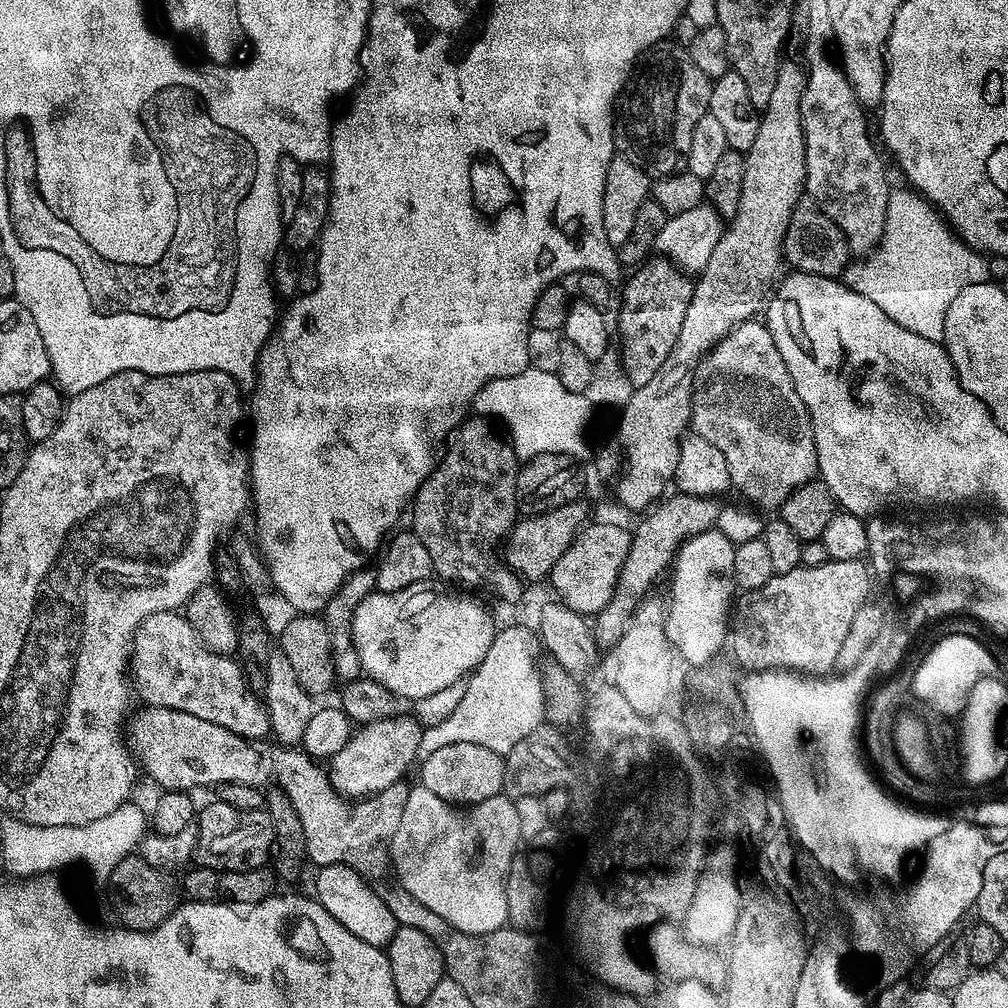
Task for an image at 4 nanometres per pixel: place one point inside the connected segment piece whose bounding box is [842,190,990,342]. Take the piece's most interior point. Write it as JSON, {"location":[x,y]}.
{"location":[919,267]}

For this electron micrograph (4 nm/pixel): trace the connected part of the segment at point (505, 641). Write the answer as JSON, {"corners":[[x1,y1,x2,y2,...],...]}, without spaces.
{"corners":[[516,624,501,627,486,650,486,658,467,677,462,702,442,722,421,731,419,755,429,756,454,742,474,742,474,746,486,746,486,750,505,757,526,734,541,727,545,723,544,678,541,665,536,665,536,648,538,652,533,629,531,632]]}

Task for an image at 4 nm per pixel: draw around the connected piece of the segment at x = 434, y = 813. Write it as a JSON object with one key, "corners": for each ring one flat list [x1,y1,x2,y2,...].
{"corners":[[412,786,408,790,406,806,402,806,398,830,394,830,390,855,396,879,422,902,422,906,426,906,426,910,434,910,438,918,458,930,486,934,508,924,504,880,514,863,512,855,516,852,516,843,521,840,516,802,507,795,486,798,486,802,471,806,457,806,446,803,430,790]]}

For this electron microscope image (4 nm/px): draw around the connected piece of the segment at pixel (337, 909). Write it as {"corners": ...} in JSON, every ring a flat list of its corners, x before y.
{"corners":[[326,864,317,872,320,873,316,876,314,896,320,901,321,906,339,924,346,926,346,930,350,930,354,938,362,938,362,942,370,942,370,946,375,948,387,949,398,925,390,910,386,910,386,904,382,902,382,898,378,898,376,891,350,866]]}

